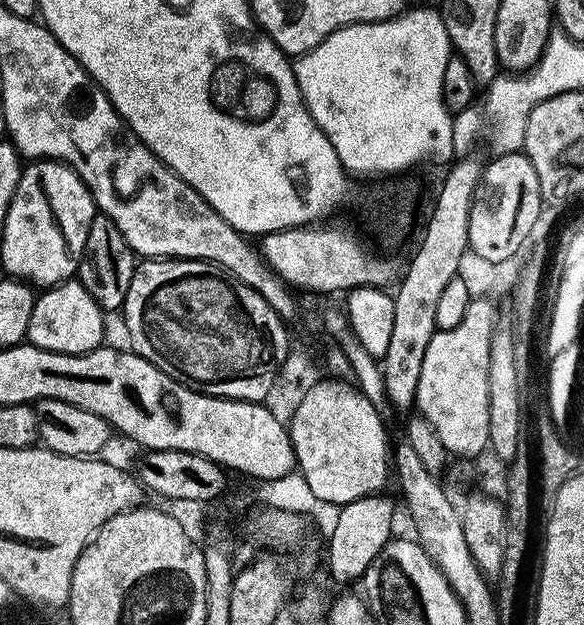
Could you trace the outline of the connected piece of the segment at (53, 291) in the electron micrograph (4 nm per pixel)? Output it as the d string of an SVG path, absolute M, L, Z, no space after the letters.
M73 278L62 284L53 284L37 295L26 340L42 350L81 356L83 352L92 352L105 343L104 319L105 313L96 305L94 298L90 298L86 286Z

